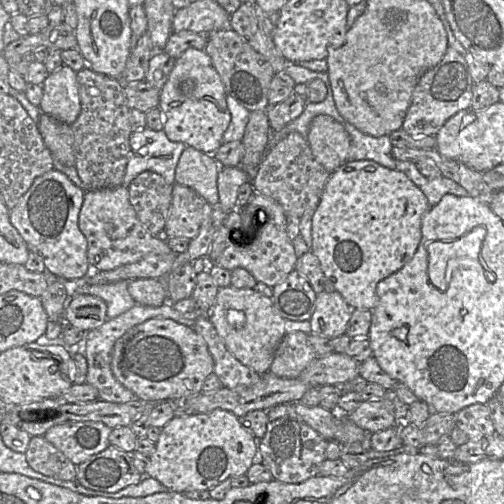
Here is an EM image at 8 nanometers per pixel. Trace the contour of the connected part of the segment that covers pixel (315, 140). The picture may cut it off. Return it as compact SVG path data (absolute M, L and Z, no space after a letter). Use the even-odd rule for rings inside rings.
M317 115L310 124L306 140L316 161L330 174L348 161L350 136L331 116Z

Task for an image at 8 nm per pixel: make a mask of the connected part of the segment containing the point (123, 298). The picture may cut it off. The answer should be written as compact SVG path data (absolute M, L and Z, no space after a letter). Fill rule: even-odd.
M122 280L104 285L85 285L76 289L73 295L67 296L64 311L78 295L93 295L101 298L107 305L107 319L113 319L133 308L137 303L128 292L130 280Z

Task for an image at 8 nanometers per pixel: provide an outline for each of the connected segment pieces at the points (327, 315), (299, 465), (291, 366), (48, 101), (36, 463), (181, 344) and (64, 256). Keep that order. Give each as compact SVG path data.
M338 291L316 294L314 312L310 318L314 334L333 339L346 333L352 308Z
M283 403L283 404L276 405L272 408L270 408L269 410L267 410L267 415L268 415L268 424L267 424L266 433L260 440L258 440L258 459L257 459L257 461L260 461L264 466L266 466L269 469L269 471L271 472L272 477L273 477L272 480L276 480L276 481L283 482L283 483L289 483L289 484L298 484L298 483L305 482L308 479L319 475L320 466L326 459L327 443L329 441L334 441L334 440L325 439L318 432L316 432L309 425L307 425L301 419L301 417L296 413L293 403Z
M289 332L278 345L269 372L281 378L297 378L316 357L308 334Z
M62 65L49 73L42 84L43 95L39 108L42 113L71 125L80 113L80 98L76 73Z
M44 436L32 437L25 454L29 466L35 471L65 481L77 479L77 466Z
M153 318L129 329L116 341L111 369L136 398L162 402L202 393L204 380L214 373L214 360L205 340L193 327L172 319Z
M54 168L37 177L9 213L29 251L42 258L45 271L66 280L83 278L89 272L87 240L78 226L83 197L84 190Z

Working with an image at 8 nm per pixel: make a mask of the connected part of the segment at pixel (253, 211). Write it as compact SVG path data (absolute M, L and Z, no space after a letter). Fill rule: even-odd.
M255 192L249 203L240 208L243 208L240 211L241 227L231 231L228 245L213 263L229 271L244 268L257 282L273 287L295 269L298 259L286 232L285 212L276 200ZM248 234L251 234L250 240L242 239L248 238Z

